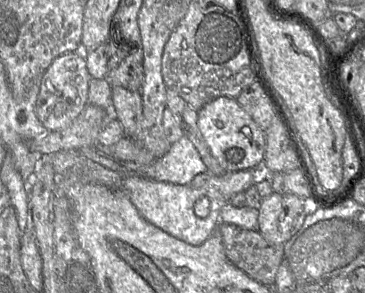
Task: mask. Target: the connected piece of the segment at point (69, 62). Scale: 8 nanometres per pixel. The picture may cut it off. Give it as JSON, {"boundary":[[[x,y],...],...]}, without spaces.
{"boundary":[[[70,52],[54,59],[45,71],[36,99],[35,112],[39,121],[48,130],[60,130],[69,126],[89,103],[88,91],[91,75],[86,59],[80,54]]]}

